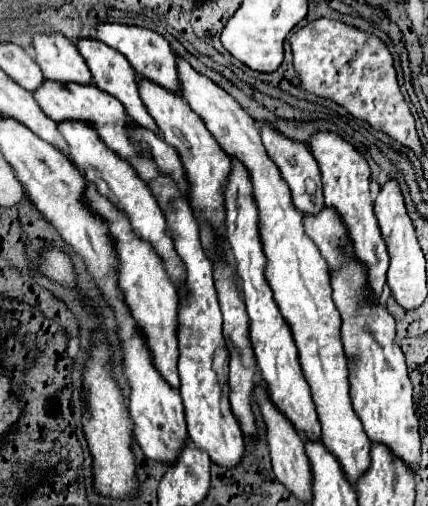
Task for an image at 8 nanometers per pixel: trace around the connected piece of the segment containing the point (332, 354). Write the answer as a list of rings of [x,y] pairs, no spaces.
[[[185,59],[181,63],[181,97],[203,119],[209,133],[219,147],[237,159],[249,173],[253,183],[253,199],[259,209],[259,237],[265,253],[265,279],[273,291],[273,299],[291,327],[295,345],[299,349],[299,361],[303,375],[311,387],[311,397],[317,405],[317,415],[323,427],[323,445],[341,463],[345,479],[355,485],[371,465],[371,443],[363,431],[359,417],[353,411],[349,397],[349,371],[341,343],[341,315],[331,299],[331,275],[327,261],[321,257],[315,243],[305,235],[303,215],[293,211],[289,189],[277,175],[265,147],[261,147],[261,135],[255,121],[241,109],[241,105],[209,77],[197,73]]]

